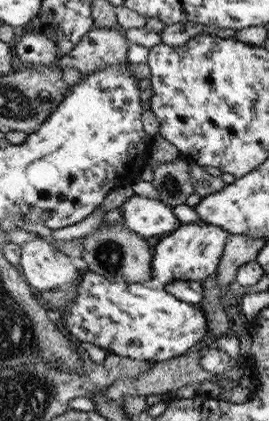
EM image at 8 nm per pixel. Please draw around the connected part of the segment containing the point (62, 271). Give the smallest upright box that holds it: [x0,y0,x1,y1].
[20,237,79,293]

